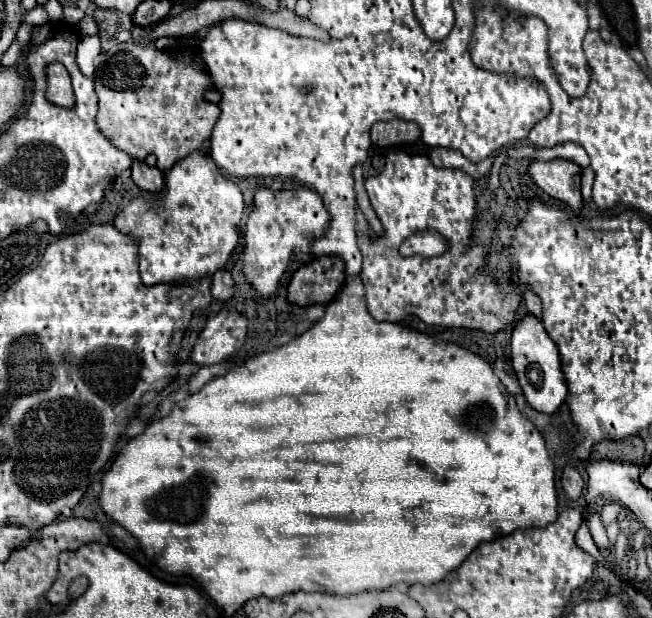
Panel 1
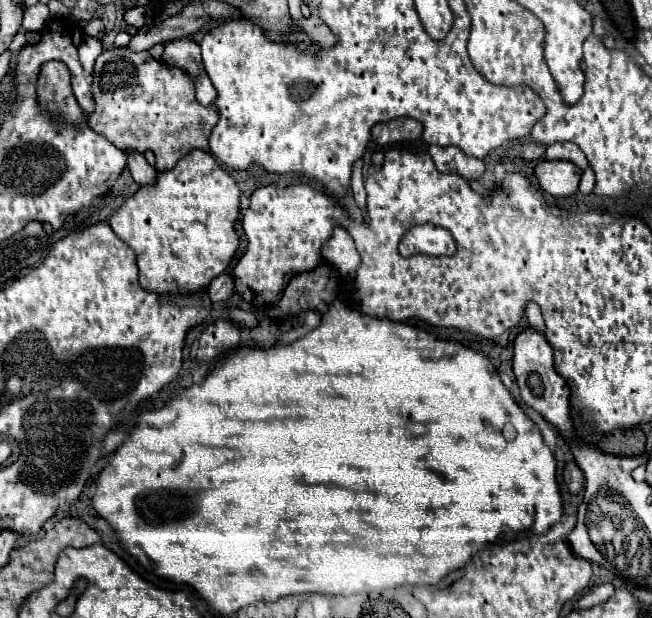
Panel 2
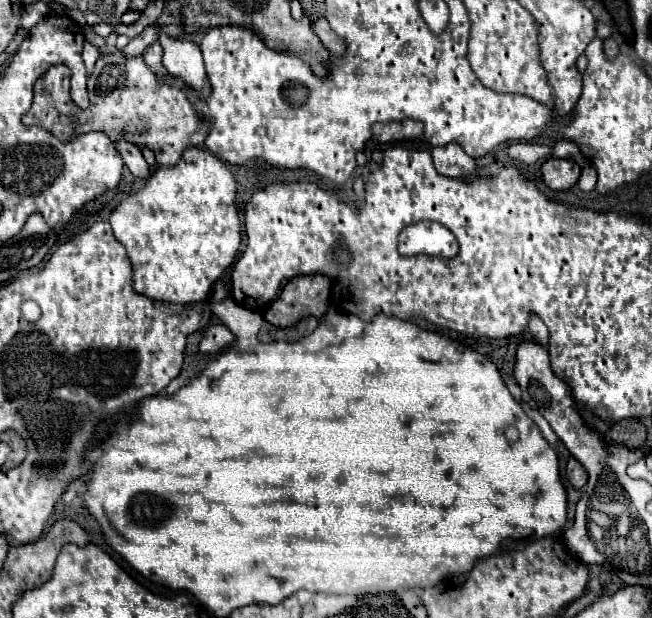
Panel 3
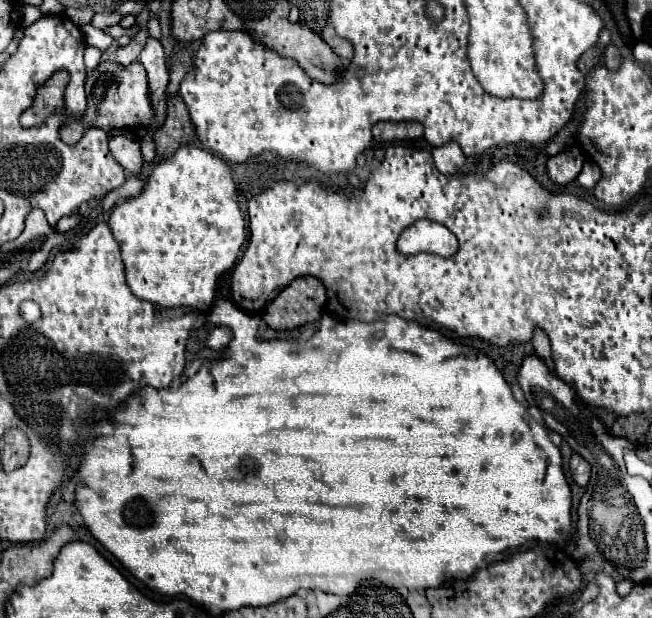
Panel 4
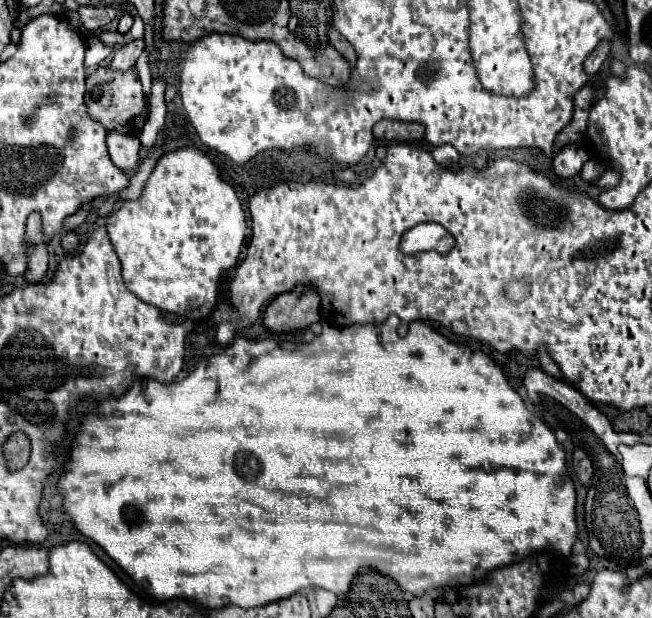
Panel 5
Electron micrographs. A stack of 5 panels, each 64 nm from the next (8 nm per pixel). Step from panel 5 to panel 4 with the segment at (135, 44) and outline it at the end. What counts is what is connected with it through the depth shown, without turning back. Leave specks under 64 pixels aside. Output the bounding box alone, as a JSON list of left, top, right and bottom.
[116,30,148,66]

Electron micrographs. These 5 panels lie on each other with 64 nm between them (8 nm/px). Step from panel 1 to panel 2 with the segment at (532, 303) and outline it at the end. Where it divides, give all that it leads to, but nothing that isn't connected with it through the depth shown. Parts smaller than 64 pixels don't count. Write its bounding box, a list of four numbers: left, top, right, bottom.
[526,304,544,334]

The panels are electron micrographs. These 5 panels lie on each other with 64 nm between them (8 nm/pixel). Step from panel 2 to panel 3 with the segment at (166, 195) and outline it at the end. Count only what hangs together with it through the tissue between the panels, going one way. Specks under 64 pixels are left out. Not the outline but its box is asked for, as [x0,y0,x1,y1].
[110,148,242,304]

